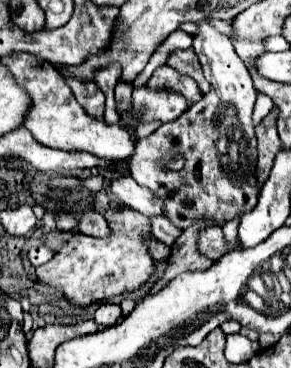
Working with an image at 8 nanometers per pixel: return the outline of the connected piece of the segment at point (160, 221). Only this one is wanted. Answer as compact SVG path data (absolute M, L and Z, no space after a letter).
M154 216L150 220L152 220L152 234L160 242L164 242L166 246L172 248L172 242L176 242L176 238L182 234L182 230L176 228L176 226L172 226L164 216Z

